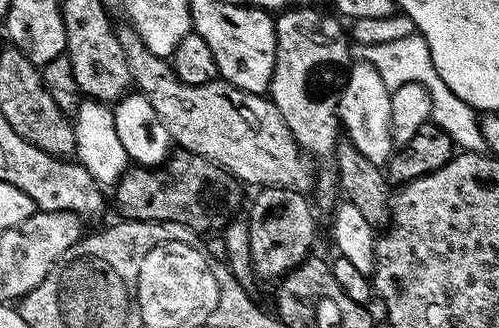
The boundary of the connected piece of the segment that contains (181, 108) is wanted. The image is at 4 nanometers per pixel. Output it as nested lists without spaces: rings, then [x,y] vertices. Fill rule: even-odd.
[[[129,25],[117,28],[120,49],[124,49],[124,57],[128,61],[131,84],[136,88],[137,94],[143,95],[156,109],[156,117],[164,121],[164,129],[168,129],[171,140],[181,150],[191,151],[213,163],[219,163],[222,168],[230,172],[235,179],[243,184],[258,183],[259,188],[283,187],[293,191],[309,192],[316,182],[315,172],[310,172],[311,164],[307,156],[298,147],[297,141],[292,137],[288,125],[284,125],[284,117],[280,117],[280,109],[266,95],[247,95],[245,91],[236,89],[236,85],[223,81],[221,78],[213,79],[204,85],[188,85],[176,77],[173,66],[163,56],[152,53],[148,45],[136,33],[136,29]]]

